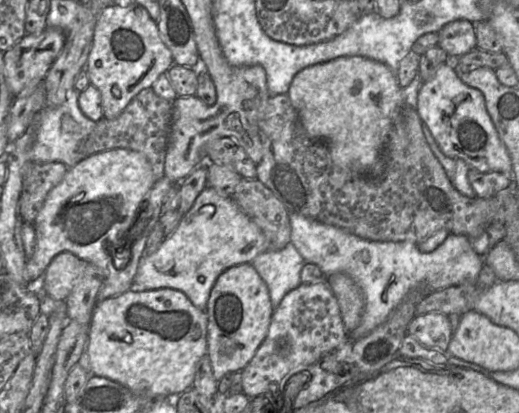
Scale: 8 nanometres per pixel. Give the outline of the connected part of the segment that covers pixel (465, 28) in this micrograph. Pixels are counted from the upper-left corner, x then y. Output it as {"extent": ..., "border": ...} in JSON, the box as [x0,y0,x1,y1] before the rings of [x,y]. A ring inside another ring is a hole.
{"extent":[438,20,477,58],"border":[[[455,20],[446,24],[438,36],[438,46],[450,58],[459,58],[477,47],[474,24],[468,20]]]}

